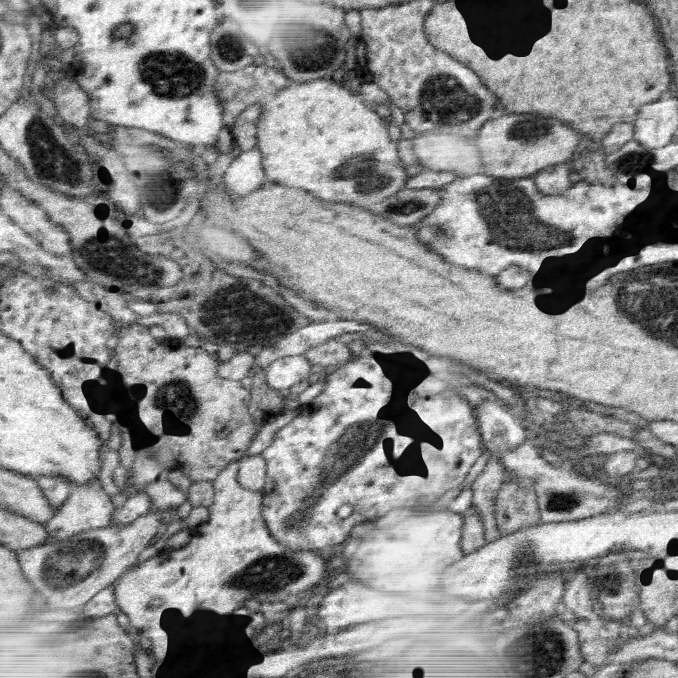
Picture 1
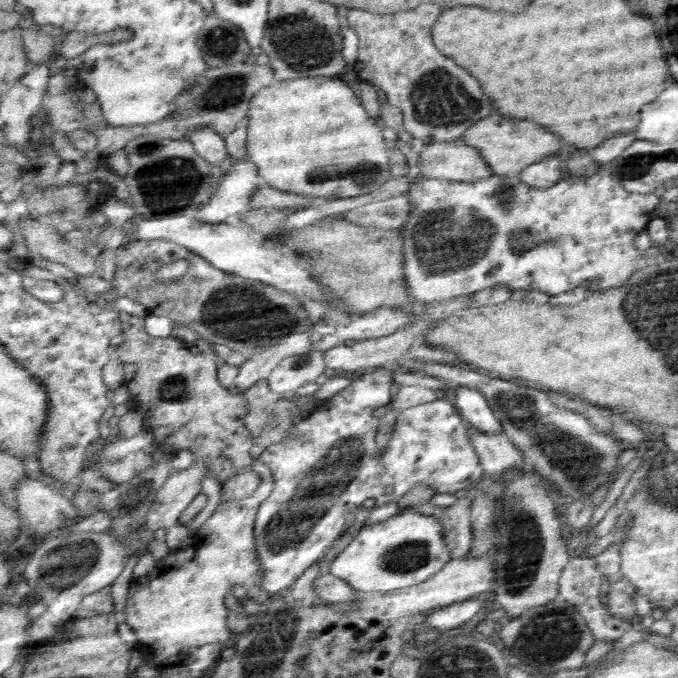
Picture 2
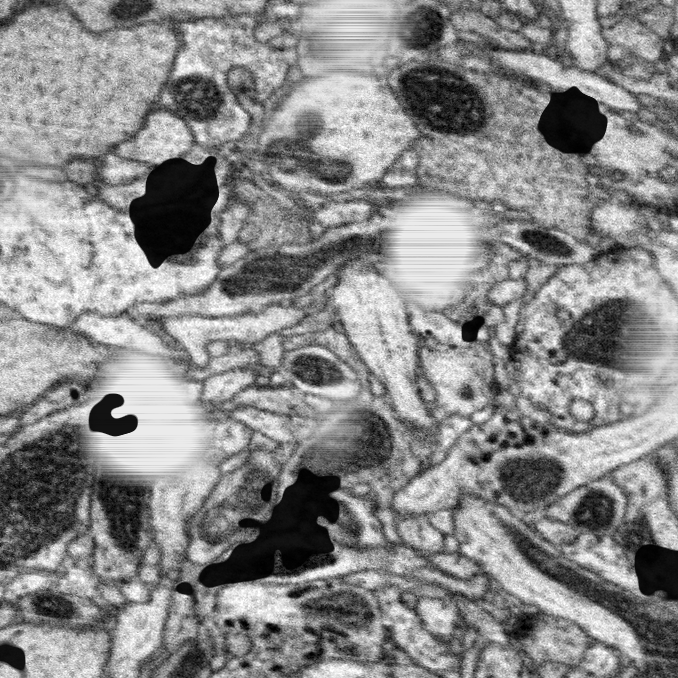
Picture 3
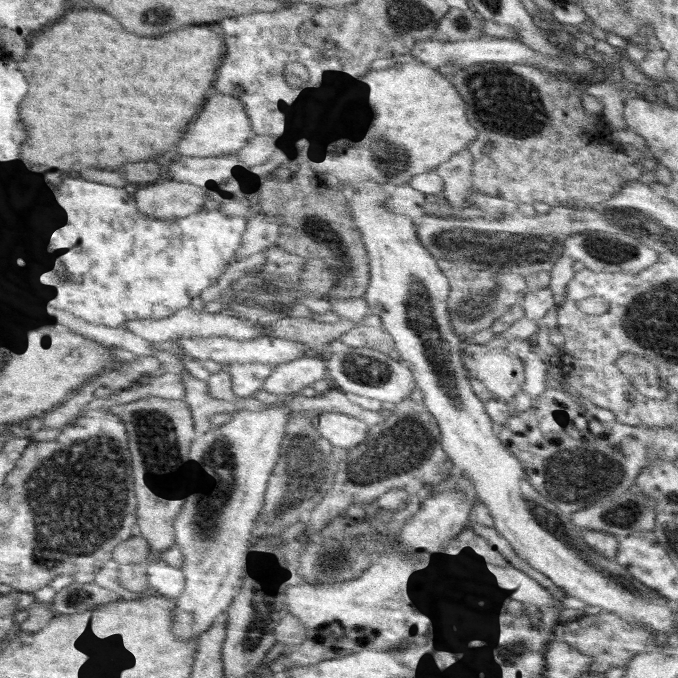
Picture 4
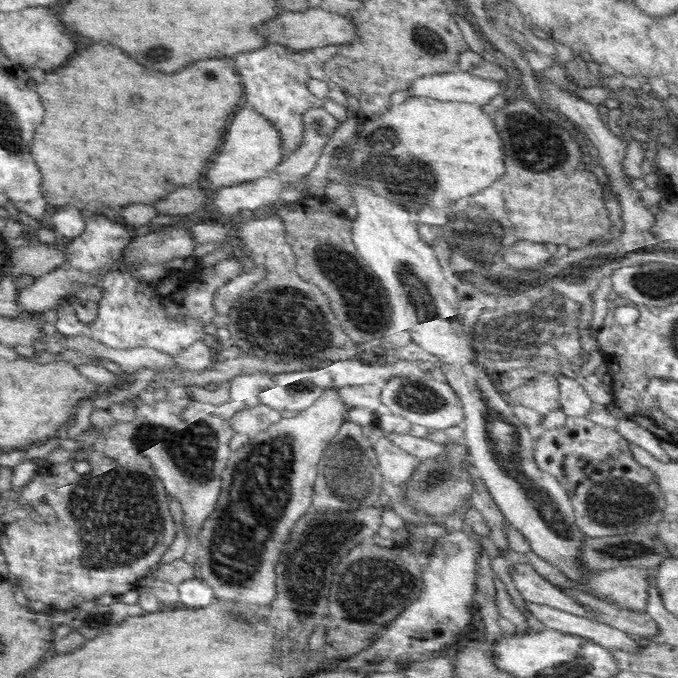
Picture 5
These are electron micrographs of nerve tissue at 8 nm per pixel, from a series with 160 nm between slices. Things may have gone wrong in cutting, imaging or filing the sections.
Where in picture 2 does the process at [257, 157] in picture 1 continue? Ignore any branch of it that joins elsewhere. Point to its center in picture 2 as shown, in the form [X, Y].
[236, 186]

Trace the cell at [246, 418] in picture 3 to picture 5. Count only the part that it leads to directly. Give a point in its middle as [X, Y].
[396, 466]

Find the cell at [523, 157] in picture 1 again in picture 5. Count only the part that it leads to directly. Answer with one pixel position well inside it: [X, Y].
[254, 149]

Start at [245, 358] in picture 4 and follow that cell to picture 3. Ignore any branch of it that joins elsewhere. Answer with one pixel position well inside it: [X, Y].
[122, 332]

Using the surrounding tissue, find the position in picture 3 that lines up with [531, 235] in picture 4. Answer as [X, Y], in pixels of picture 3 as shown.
[486, 238]

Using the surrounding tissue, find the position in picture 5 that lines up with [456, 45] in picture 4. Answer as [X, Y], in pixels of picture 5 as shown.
[475, 79]

